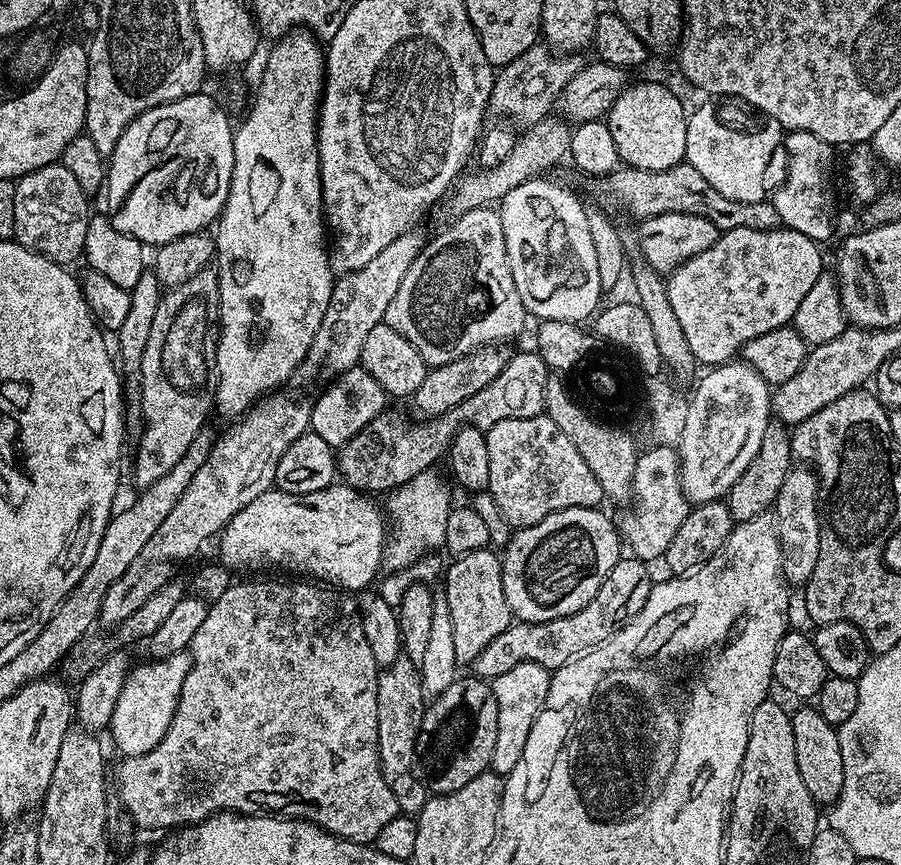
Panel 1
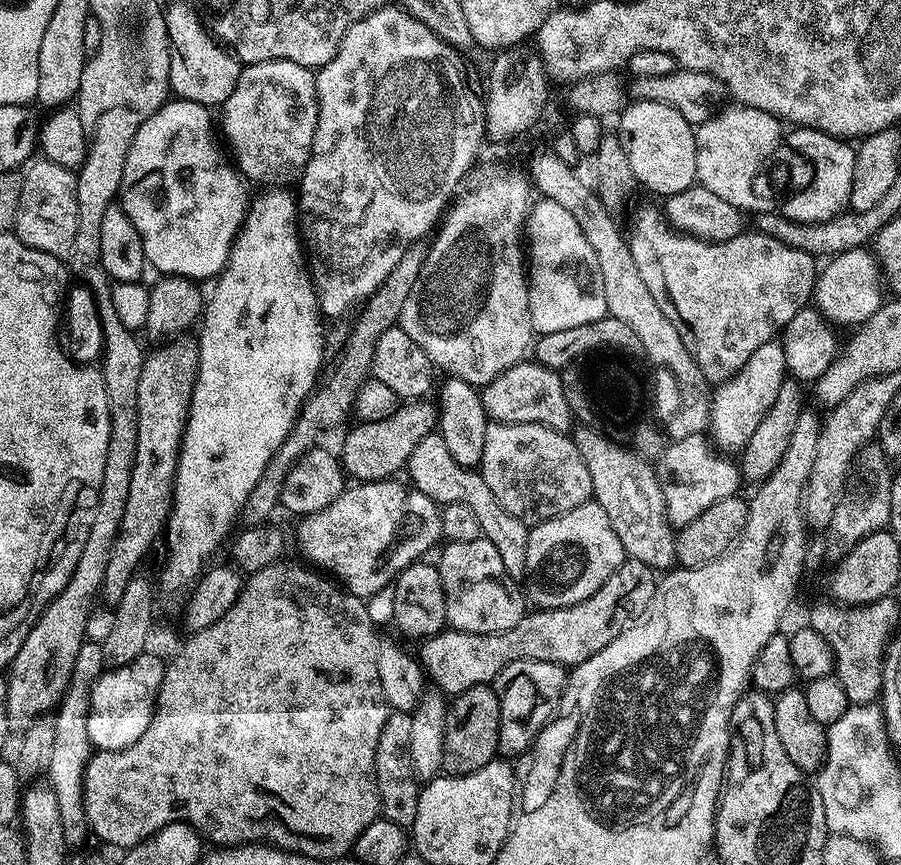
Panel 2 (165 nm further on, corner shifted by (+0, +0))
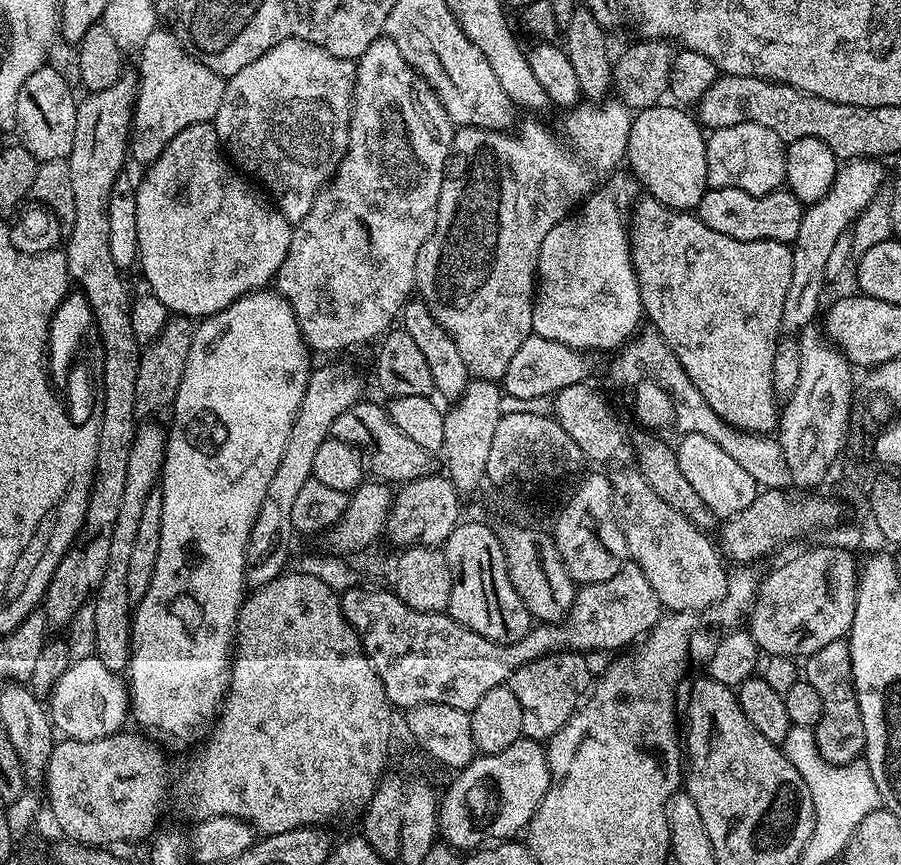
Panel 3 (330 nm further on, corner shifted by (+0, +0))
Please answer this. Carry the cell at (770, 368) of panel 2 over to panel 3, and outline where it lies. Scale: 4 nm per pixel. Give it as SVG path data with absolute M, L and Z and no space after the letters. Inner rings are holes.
M869 158L867 160L849 160L841 163L836 169L836 177L830 186L828 193L818 202L807 205L802 218L802 226L798 226L798 238L792 241L792 274L790 276L790 290L786 290L786 303L782 306L781 329L788 334L799 334L813 323L812 320L821 315L822 304L820 308L820 299L824 296L824 283L829 279L826 274L826 261L834 251L834 242L842 238L844 232L849 231L862 214L864 208L870 205L870 202L885 187L884 168L879 159Z

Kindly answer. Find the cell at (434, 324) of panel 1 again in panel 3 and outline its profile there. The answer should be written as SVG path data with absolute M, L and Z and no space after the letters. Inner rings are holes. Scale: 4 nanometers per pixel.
M609 98L601 104L596 102L577 104L565 115L568 117L564 120L564 128L568 131L568 140L576 147L572 149L568 149L546 125L539 124L536 120L528 120L524 125L521 123L515 129L516 136L511 136L513 134L511 131L494 128L457 127L455 129L452 137L452 155L448 157L448 167L442 182L442 194L438 198L438 206L436 207L436 225L430 238L418 254L415 291L418 293L419 299L423 300L425 306L430 310L430 314L434 314L434 318L440 323L442 330L446 330L446 334L450 334L450 338L454 338L454 346L458 346L458 351L462 353L462 362L466 362L469 373L475 379L503 381L506 366L510 366L510 358L514 358L518 346L522 346L522 342L526 342L526 338L533 335L532 306L534 289L538 284L536 267L540 261L542 241L546 238L546 234L550 234L550 230L554 230L554 226L558 222L565 220L573 210L579 209L580 205L596 191L602 178L617 171L625 163L633 115L633 109L626 107L619 98Z

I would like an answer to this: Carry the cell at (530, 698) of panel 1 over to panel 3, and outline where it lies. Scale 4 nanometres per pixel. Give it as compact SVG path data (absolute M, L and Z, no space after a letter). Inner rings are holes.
M552 652L514 673L510 687L518 706L522 706L522 730L527 739L551 741L581 707L594 684L594 675L584 660L587 659L579 652Z

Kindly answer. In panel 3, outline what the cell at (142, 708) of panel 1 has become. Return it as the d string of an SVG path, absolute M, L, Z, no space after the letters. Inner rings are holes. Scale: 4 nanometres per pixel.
M94 654L73 660L66 674L62 674L52 687L50 715L55 731L69 740L97 740L114 736L123 729L120 727L124 723L129 723L130 689L117 673L106 670Z

